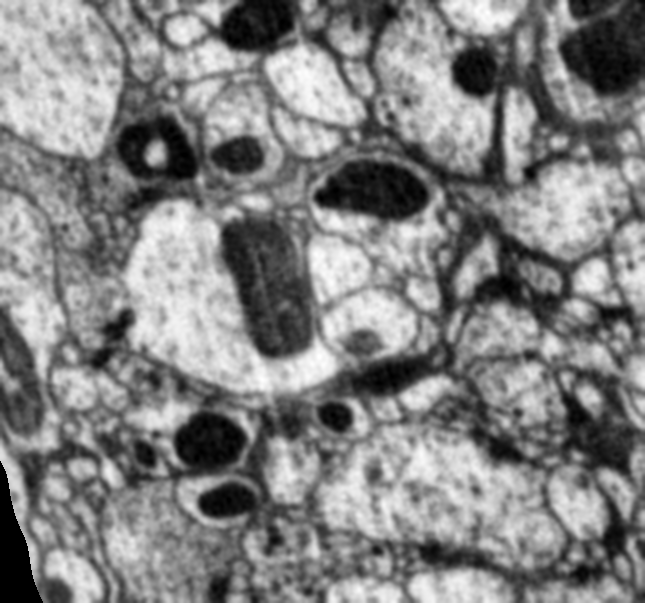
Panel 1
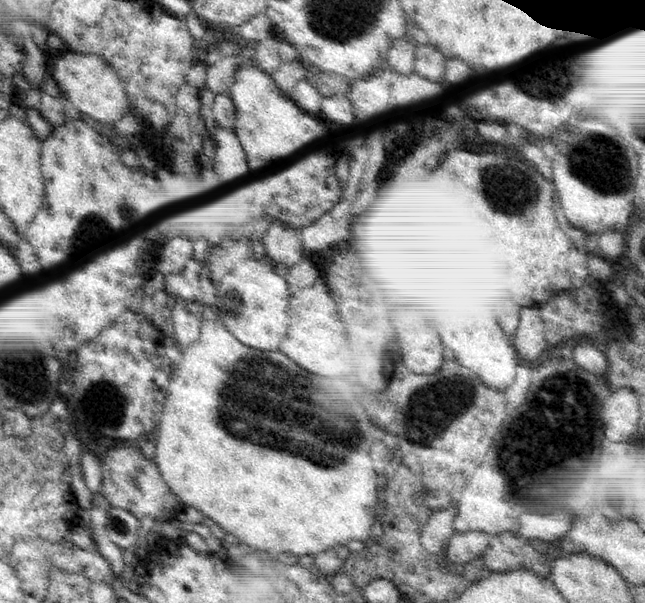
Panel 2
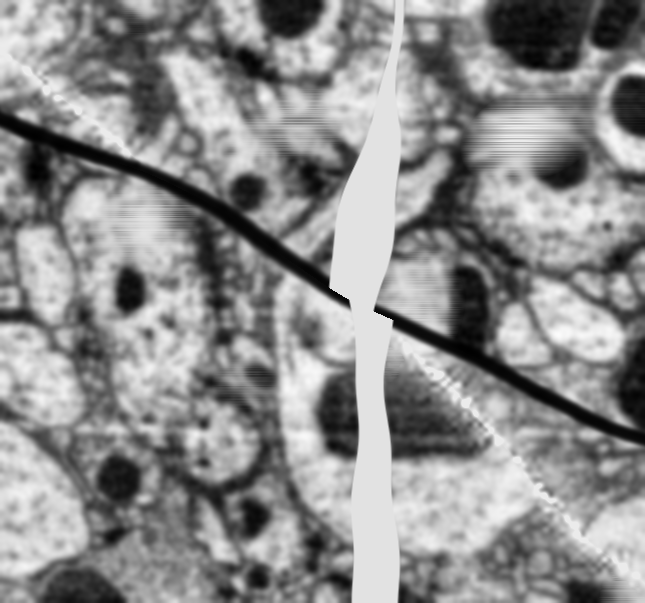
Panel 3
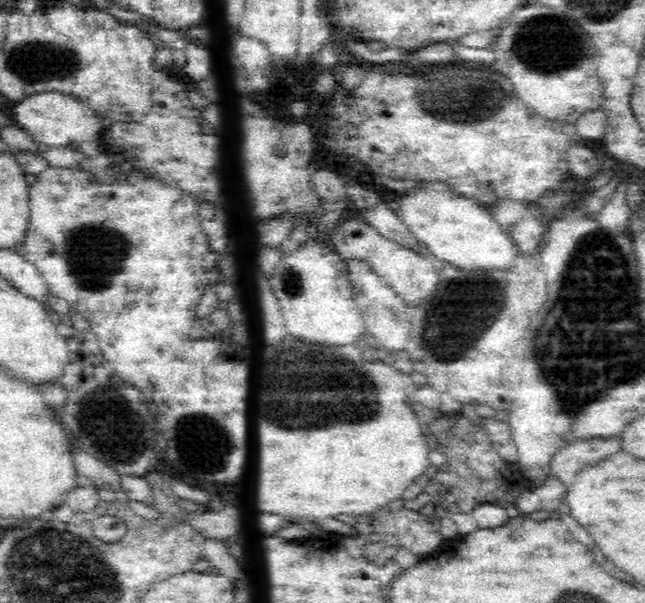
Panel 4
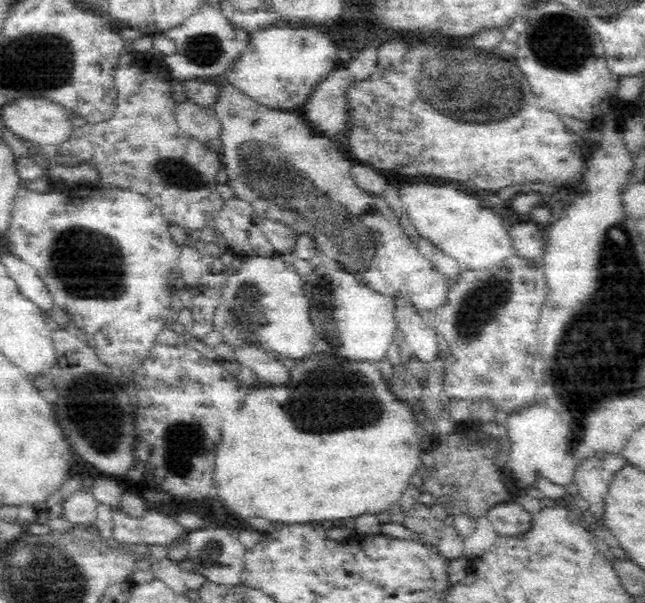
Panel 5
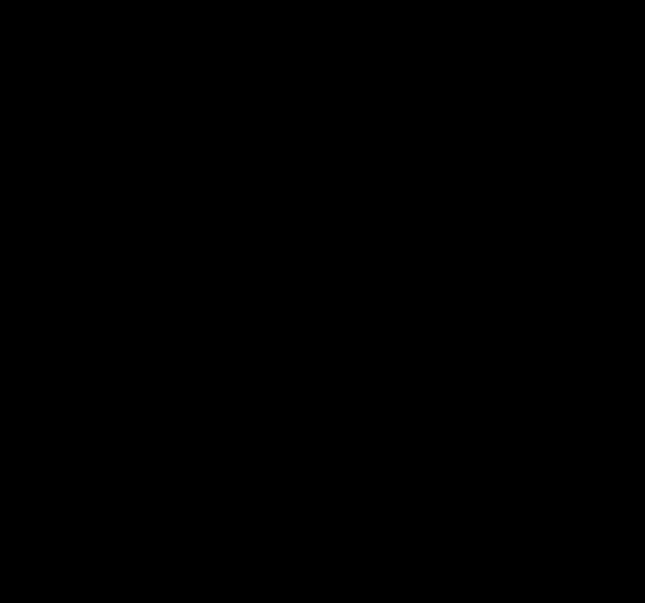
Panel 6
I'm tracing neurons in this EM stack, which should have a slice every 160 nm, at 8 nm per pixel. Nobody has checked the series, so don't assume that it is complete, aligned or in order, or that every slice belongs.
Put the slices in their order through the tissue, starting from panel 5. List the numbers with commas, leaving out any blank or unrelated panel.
5, 4, 2, 3, 1

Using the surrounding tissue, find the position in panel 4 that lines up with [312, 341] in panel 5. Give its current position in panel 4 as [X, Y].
[285, 344]

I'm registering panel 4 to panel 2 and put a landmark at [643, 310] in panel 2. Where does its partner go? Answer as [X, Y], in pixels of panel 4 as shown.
[640, 161]

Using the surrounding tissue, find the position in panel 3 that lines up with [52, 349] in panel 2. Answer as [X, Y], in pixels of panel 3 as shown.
[148, 441]

